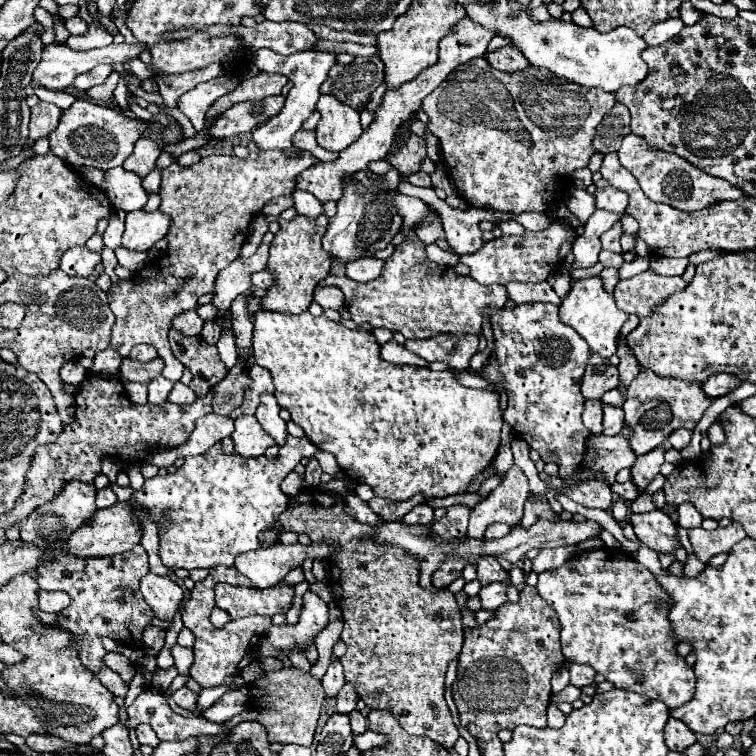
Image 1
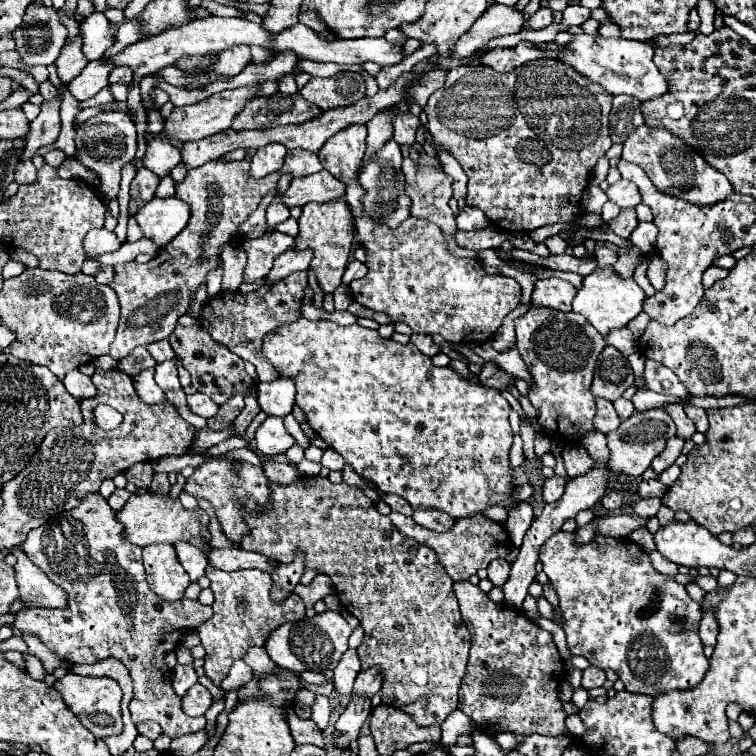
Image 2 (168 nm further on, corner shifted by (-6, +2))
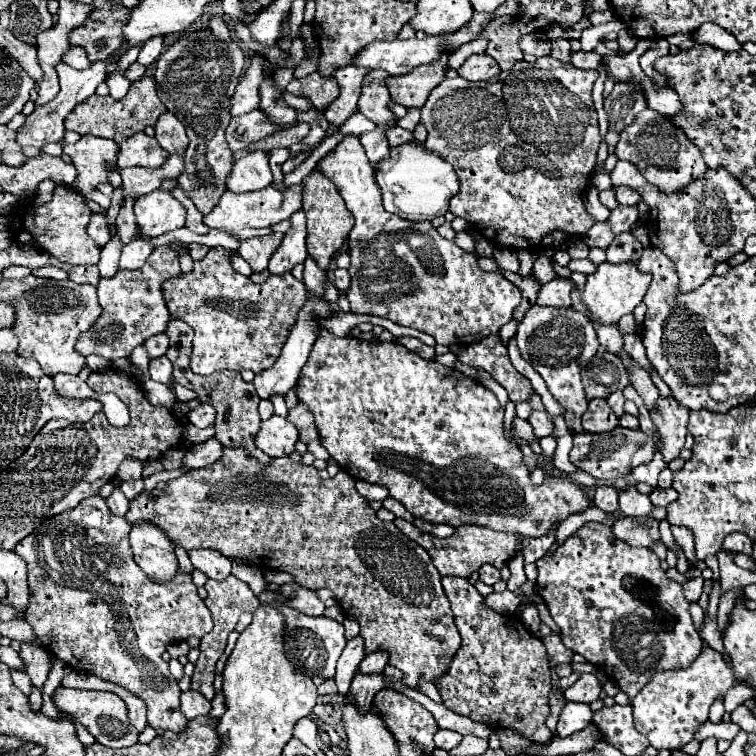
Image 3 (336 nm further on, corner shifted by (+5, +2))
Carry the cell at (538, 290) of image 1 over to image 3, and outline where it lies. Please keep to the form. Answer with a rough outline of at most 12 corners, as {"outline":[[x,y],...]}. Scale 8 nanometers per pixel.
{"outline":[[552,279],[538,291],[538,305],[570,307],[570,279]]}

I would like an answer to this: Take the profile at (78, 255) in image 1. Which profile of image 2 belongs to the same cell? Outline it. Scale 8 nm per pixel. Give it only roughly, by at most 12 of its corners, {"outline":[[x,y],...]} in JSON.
{"outline":[[91,229],[85,237],[89,257],[121,247],[115,231]]}

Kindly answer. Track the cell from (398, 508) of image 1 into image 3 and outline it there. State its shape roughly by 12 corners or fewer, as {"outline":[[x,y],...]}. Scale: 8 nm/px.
{"outline":[[386,497],[384,509],[396,517],[412,521],[414,517],[396,499]]}

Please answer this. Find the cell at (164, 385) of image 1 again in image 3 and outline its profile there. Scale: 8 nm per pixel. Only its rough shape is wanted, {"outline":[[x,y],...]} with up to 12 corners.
{"outline":[[168,357],[150,361],[150,377],[160,383],[172,379]]}

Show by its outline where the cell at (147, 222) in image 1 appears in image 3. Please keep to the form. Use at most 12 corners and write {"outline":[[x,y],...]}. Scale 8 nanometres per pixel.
{"outline":[[170,191],[138,197],[134,215],[144,237],[184,227],[186,209]]}

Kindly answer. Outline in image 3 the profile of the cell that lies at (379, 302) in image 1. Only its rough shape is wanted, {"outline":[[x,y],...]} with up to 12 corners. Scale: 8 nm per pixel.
{"outline":[[360,139],[318,161],[354,217],[352,313],[440,345],[512,319],[520,289],[430,221],[382,207]]}

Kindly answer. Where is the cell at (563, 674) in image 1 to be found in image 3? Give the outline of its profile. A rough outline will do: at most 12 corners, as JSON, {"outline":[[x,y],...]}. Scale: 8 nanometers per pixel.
{"outline":[[566,701],[556,733],[566,737],[588,727],[592,709],[586,703]]}

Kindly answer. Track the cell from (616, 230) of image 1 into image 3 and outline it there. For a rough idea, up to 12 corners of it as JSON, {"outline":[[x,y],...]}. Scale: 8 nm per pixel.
{"outline":[[618,205],[608,217],[612,233],[630,231],[636,207]]}

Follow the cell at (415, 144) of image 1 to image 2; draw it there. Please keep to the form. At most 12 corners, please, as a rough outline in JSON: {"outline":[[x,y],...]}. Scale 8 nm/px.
{"outline":[[397,113],[391,123],[399,145],[415,143],[421,125],[413,113]]}

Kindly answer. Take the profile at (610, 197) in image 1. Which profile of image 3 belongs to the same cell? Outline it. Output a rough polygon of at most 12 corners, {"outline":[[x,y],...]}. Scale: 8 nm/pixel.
{"outline":[[614,187],[620,205],[636,205],[642,197],[630,187]]}

